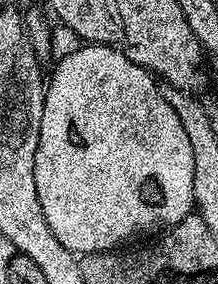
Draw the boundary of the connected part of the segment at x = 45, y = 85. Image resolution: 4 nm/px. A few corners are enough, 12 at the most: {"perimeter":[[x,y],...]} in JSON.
{"perimeter":[[69,39],[38,74],[33,184],[75,255],[195,208],[147,78]]}

